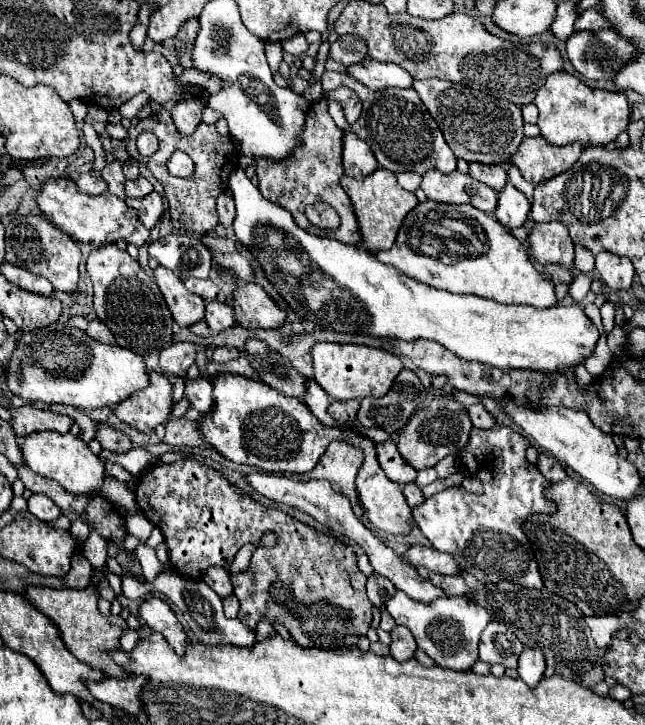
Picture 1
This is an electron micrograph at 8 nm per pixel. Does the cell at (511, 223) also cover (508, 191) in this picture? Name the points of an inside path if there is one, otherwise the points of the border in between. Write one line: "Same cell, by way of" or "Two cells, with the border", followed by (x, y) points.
Same cell, by way of (513, 221)

